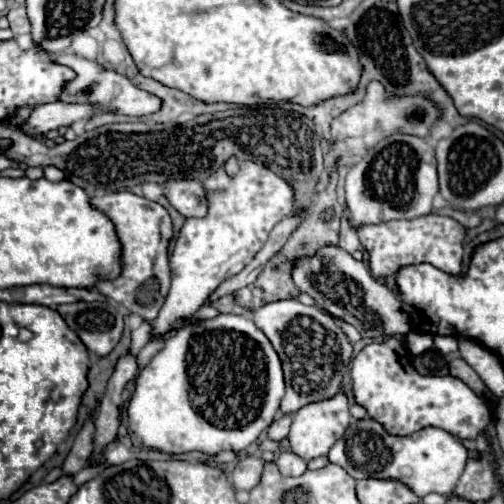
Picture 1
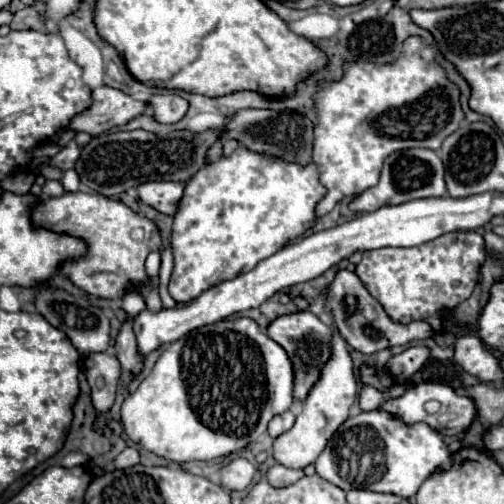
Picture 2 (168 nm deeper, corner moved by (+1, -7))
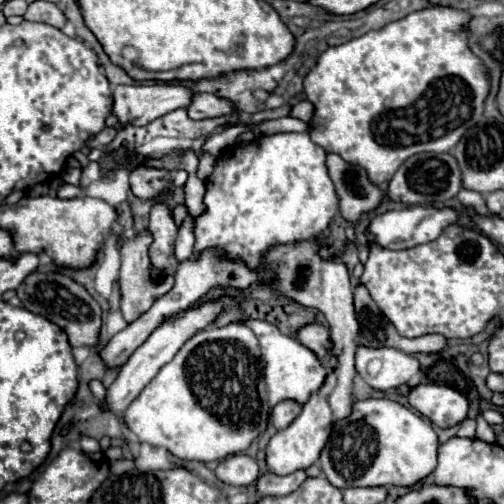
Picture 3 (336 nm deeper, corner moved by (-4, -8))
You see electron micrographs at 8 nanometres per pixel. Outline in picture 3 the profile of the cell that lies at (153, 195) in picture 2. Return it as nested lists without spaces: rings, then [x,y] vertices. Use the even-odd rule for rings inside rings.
[[[140,164],[130,172],[130,190],[142,200],[158,198],[166,190],[166,184],[170,184],[170,174],[164,172],[164,168],[148,168]]]

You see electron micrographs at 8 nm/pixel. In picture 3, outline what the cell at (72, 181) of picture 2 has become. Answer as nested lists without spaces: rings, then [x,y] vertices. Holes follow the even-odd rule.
[[[90,162],[86,168],[82,168],[82,188],[102,178],[102,168],[98,162]]]

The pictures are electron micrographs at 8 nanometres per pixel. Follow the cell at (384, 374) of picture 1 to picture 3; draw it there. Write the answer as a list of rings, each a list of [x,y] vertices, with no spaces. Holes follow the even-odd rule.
[[[418,384],[410,390],[408,402],[414,410],[430,418],[430,422],[440,428],[456,426],[468,414],[466,398],[448,386]]]

